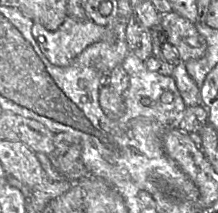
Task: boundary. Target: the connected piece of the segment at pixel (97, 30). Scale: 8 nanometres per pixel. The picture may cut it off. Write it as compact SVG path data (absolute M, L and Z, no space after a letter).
M67 17L55 31L34 23L32 34L47 60L60 67L73 63L76 57L89 45L105 40L107 29L90 19L75 20Z

